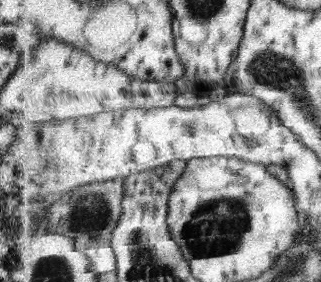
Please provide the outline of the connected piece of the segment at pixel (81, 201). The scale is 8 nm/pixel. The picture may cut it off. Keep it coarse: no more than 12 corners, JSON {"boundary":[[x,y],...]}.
{"boundary":[[126,180],[91,183],[50,204],[46,230],[103,236],[117,227]]}

